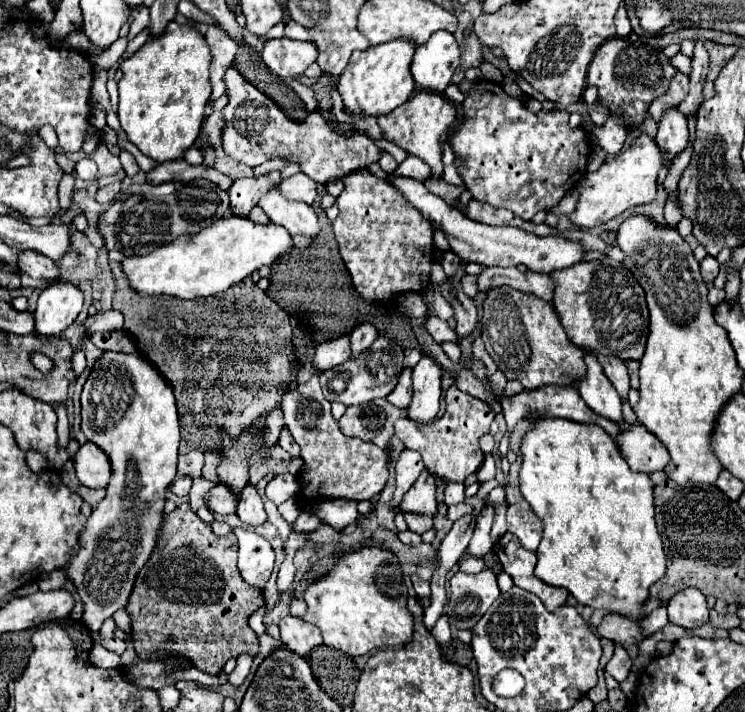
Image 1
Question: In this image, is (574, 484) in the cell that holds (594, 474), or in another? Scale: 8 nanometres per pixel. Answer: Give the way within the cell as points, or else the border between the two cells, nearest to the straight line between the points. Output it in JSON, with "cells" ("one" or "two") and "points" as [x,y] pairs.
{"cells":"one","points":[[582,474]]}

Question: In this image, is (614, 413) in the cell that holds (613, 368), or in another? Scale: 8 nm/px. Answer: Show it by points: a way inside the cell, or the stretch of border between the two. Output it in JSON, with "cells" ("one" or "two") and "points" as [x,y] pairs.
{"cells":"two","points":[[590,353],[603,368],[603,373],[619,392],[624,402]]}

